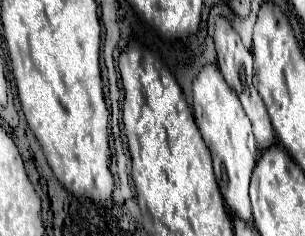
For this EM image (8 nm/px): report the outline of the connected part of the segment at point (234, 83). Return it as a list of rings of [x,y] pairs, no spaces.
[[[222,17],[216,21],[216,31],[214,31],[214,43],[216,43],[216,51],[218,51],[218,69],[222,71],[226,83],[236,91],[248,119],[252,121],[252,129],[254,129],[254,137],[256,137],[256,145],[258,149],[268,149],[270,145],[274,145],[274,131],[264,107],[264,101],[260,99],[256,87],[254,87],[254,61],[252,61],[252,53],[242,45],[238,33],[232,29],[232,25]]]

